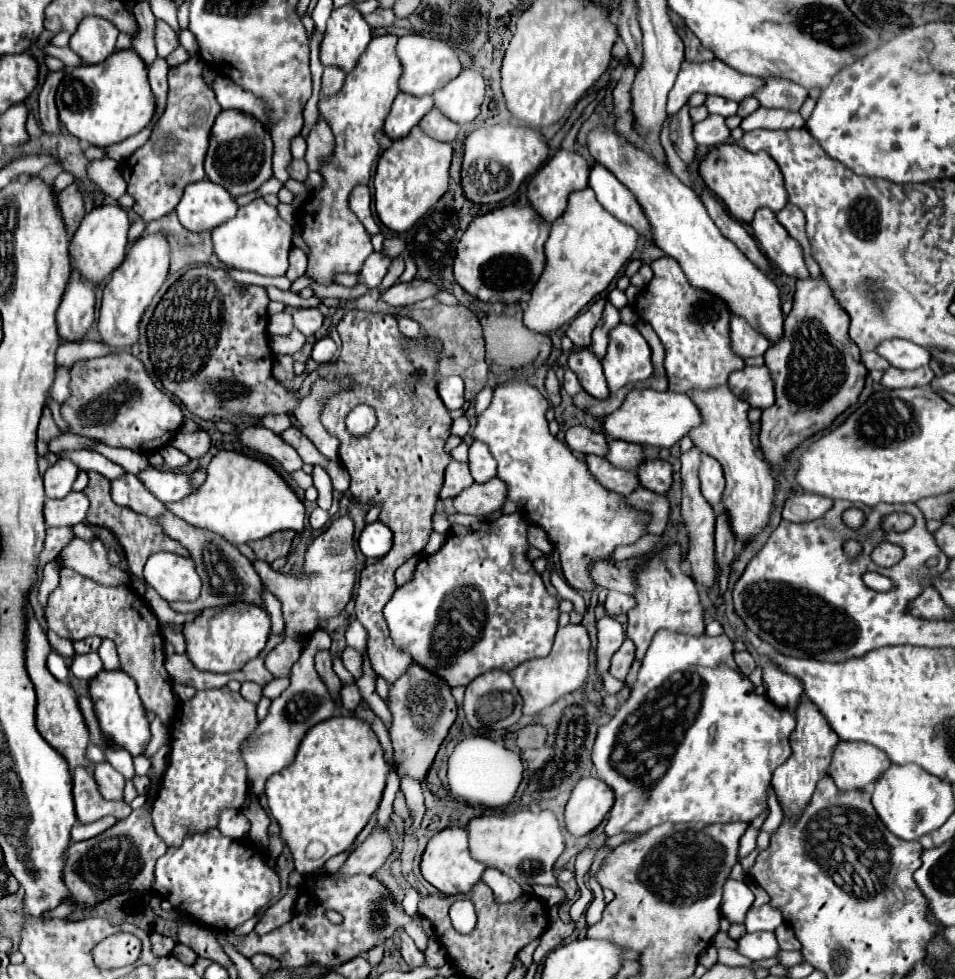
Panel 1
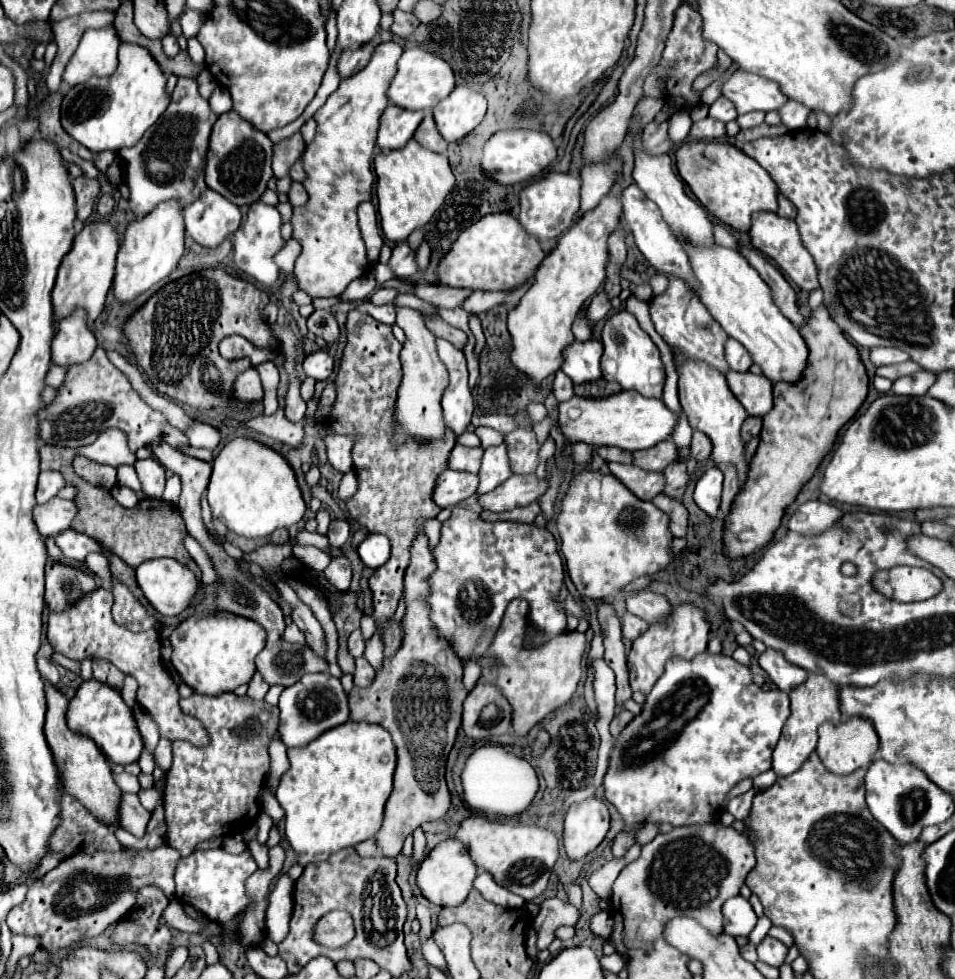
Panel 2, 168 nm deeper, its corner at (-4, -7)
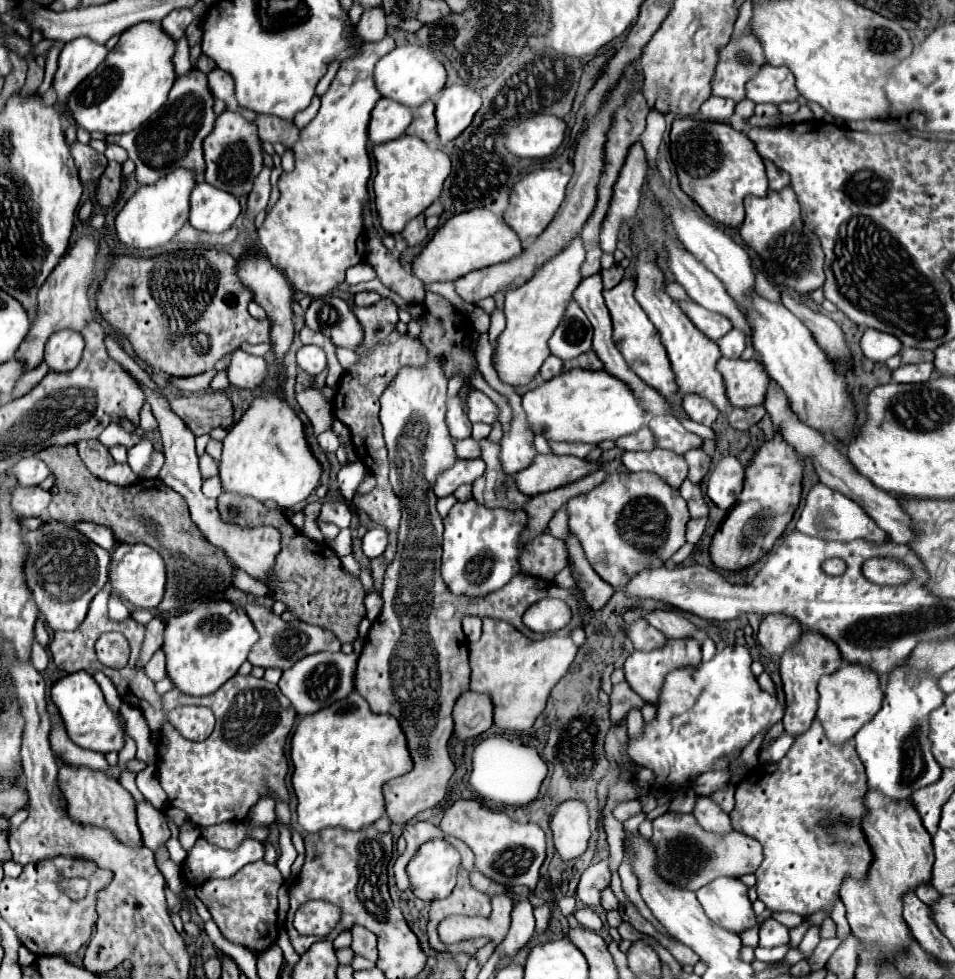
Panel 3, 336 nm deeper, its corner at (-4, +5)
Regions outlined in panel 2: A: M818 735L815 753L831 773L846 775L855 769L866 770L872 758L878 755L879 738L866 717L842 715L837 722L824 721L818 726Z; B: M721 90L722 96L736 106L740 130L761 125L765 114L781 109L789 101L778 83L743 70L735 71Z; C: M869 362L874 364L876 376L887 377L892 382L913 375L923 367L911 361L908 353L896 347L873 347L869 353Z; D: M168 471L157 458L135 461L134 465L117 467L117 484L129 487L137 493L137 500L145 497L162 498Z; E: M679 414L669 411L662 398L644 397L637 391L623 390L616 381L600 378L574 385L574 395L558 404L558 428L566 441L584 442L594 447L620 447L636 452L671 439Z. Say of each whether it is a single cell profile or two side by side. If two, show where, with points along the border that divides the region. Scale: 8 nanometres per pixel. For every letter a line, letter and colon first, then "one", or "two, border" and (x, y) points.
A: one
B: two, border (764, 114), (761, 111), (750, 111), (738, 116)
C: two, border (909, 360), (893, 364), (877, 368)
D: two, border (133, 466), (141, 490), (147, 496)
E: two, border (623, 390), (600, 397), (574, 394)

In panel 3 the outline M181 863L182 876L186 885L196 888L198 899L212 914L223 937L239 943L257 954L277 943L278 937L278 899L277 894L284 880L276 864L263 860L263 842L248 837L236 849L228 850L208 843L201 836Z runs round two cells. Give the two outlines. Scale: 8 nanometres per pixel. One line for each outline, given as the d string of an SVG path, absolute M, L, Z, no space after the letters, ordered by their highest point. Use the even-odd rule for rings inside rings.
M202 836L197 840L181 863L186 885L194 888L200 888L211 880L228 880L248 863L263 860L265 855L263 842L250 837L243 839L233 850L208 843Z
M258 860L248 863L228 880L206 882L204 886L196 888L195 893L212 914L212 920L218 925L223 937L260 954L270 945L277 943L279 934L277 894L280 886L286 882L276 864Z

